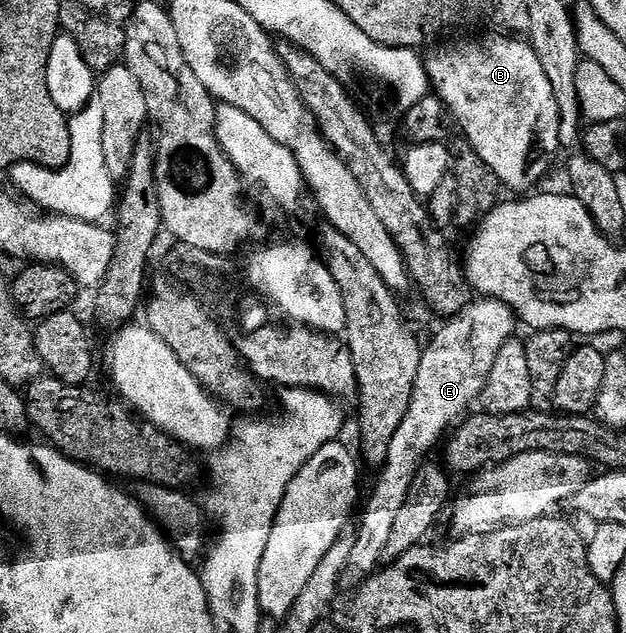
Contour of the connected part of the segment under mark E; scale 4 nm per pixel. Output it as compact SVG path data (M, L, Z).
M484 298L443 324L445 326L434 335L429 345L424 346L408 413L390 444L386 473L376 485L361 529L356 532L348 566L351 573L368 576L378 570L379 561L384 558L386 545L390 542L396 516L406 502L414 477L445 431L447 433L459 425L475 407L474 403L482 398L495 367L494 361L485 359L487 355L499 358L502 348L514 338L515 323L517 316L509 305Z

